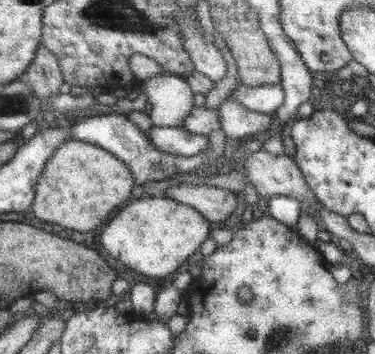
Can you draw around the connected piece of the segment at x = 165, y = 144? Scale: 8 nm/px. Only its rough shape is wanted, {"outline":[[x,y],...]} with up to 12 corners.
{"outline":[[152,125],[146,135],[159,152],[193,156],[207,136]]}

